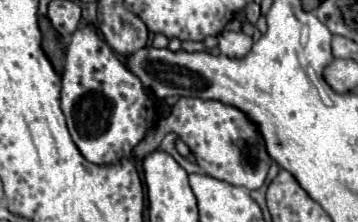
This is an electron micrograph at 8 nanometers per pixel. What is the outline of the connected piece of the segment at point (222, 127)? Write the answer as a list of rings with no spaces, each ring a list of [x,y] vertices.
[[[180,97],[178,103],[172,107],[172,113],[166,119],[162,119],[158,127],[148,132],[146,141],[142,141],[133,149],[132,155],[142,159],[158,149],[168,131],[176,133],[190,147],[196,163],[204,169],[206,175],[236,187],[246,187],[250,191],[260,189],[264,185],[264,179],[272,165],[272,157],[264,147],[260,127],[256,127],[256,123],[252,123],[248,115],[244,115],[244,111],[240,111],[238,107],[212,99],[208,101],[198,97]]]

